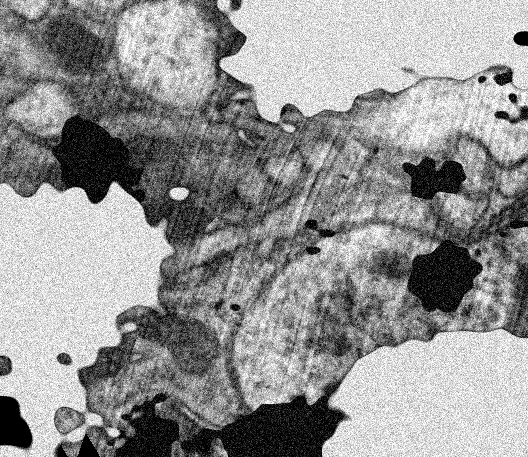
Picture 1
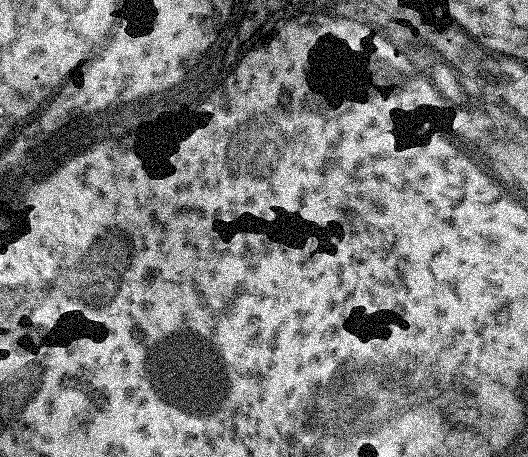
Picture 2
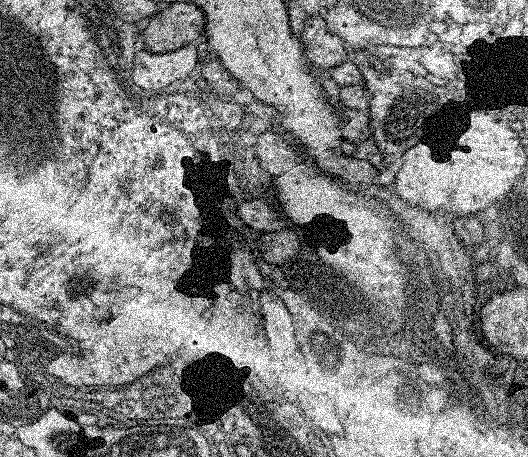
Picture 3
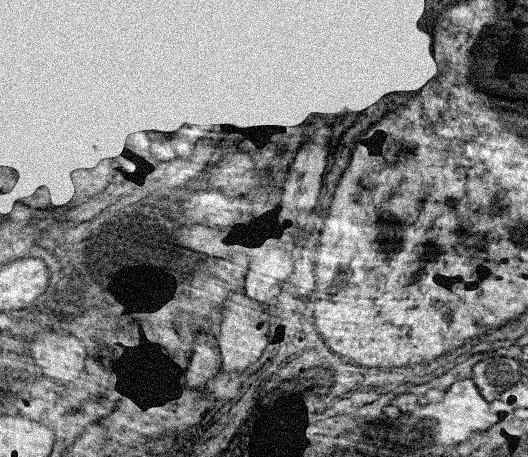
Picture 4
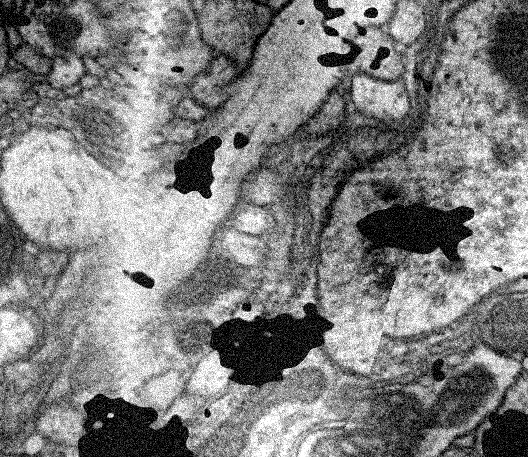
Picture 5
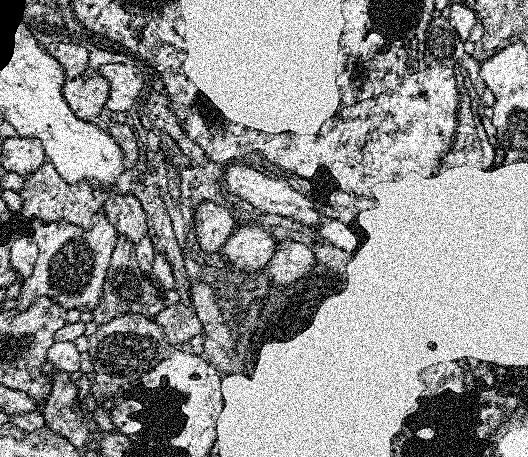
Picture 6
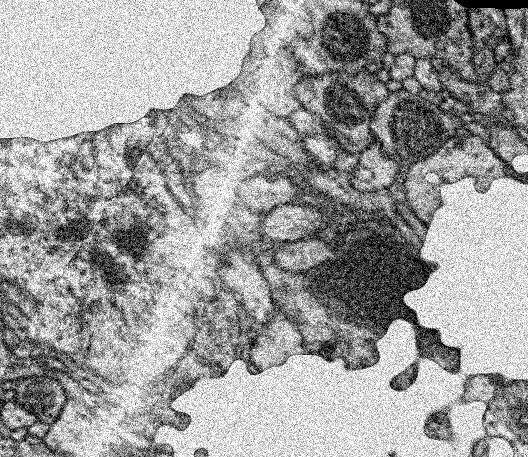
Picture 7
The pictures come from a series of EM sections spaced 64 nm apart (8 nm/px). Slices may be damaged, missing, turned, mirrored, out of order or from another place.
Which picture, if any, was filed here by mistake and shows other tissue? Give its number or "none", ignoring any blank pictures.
2

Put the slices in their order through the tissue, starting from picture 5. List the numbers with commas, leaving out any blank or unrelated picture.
5, 3, 1, 6, 7, 4

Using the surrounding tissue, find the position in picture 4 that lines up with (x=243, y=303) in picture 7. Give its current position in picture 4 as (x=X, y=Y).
(x=270, y=299)

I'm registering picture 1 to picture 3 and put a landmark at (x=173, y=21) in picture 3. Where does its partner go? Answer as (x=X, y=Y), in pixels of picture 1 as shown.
(x=478, y=169)

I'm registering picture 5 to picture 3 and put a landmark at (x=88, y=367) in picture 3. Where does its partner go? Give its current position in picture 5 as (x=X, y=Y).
(x=431, y=311)

